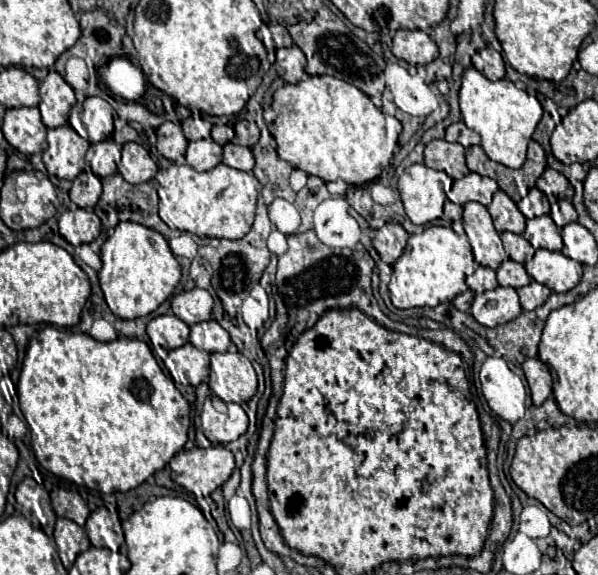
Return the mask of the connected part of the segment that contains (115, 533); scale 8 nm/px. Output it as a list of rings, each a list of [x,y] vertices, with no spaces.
[[[106,507],[91,512],[84,525],[84,531],[94,547],[110,547],[114,552],[120,549],[125,540],[121,520]]]

